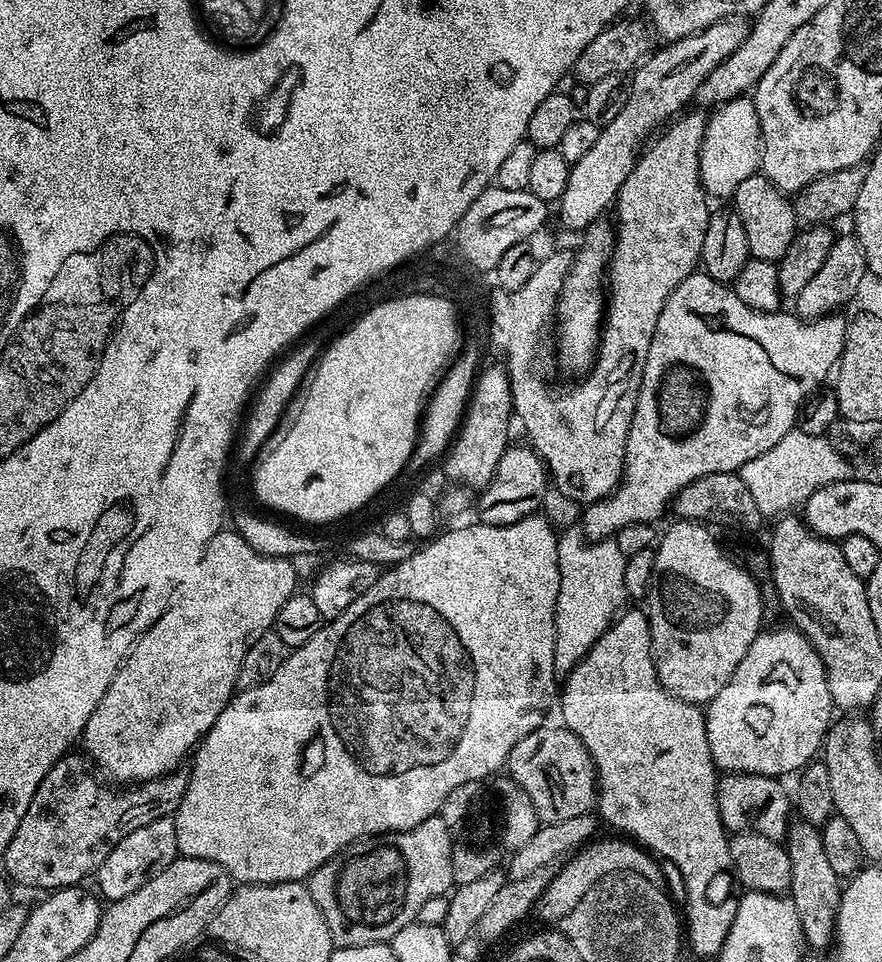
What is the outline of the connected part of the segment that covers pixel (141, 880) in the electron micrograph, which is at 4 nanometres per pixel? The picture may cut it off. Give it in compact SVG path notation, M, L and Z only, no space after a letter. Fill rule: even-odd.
M172 816L154 818L146 822L146 826L130 830L130 834L122 837L118 846L106 854L106 862L102 862L102 866L94 873L94 880L100 883L99 895L108 902L126 898L134 894L134 890L142 890L150 878L162 874L162 870L166 870L166 866L170 866L177 858L175 819Z

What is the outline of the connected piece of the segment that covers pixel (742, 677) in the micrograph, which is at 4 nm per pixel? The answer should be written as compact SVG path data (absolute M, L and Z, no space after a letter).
M792 626L788 628L786 632L761 631L754 638L750 650L746 650L746 658L738 662L738 670L734 670L730 682L726 682L726 686L722 686L722 690L718 690L718 694L706 706L706 738L712 762L721 773L745 772L755 776L784 778L787 772L799 773L821 751L834 720L828 679L822 658L818 658L814 646L803 632Z

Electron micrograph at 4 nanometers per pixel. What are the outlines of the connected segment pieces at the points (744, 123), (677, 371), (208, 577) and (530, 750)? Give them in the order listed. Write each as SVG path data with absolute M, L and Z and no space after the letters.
M747 95L727 100L715 109L713 116L707 117L704 136L700 142L699 179L709 197L731 197L736 187L746 178L757 175L760 168L760 122L756 113L756 101Z
M697 270L691 276L687 276L678 287L674 294L662 306L662 314L658 314L658 326L654 330L654 338L650 342L650 350L646 354L646 366L642 374L640 383L640 393L636 409L630 422L630 434L626 438L624 447L624 472L622 479L612 489L608 495L601 497L600 500L594 500L587 505L582 512L582 524L584 520L583 535L589 541L607 540L615 537L622 526L630 526L634 522L643 524L652 524L663 514L669 511L670 505L675 501L677 494L683 490L687 484L702 478L706 474L715 472L739 472L740 468L750 458L758 458L758 454L766 454L770 446L782 442L782 438L787 432L793 431L796 416L800 413L800 405L809 394L817 391L824 379L829 379L830 373L837 367L840 355L844 349L844 325L845 317L840 314L834 314L829 318L820 318L815 322L805 322L801 317L793 314L791 311L781 310L779 312L756 312L727 283L715 280L713 276Z
M221 530L217 532L214 539L209 540L208 545L204 548L204 557L198 562L198 566L184 577L183 582L176 589L176 595L173 596L171 604L158 618L158 622L154 622L148 627L139 636L136 643L132 645L131 650L128 652L128 657L117 668L114 678L106 690L106 694L102 694L94 714L90 714L90 718L86 722L82 745L84 744L85 750L92 755L93 762L102 771L109 772L116 780L151 782L157 780L159 776L167 776L168 773L177 771L183 765L180 763L184 759L184 763L189 759L190 753L203 740L204 735L210 730L210 726L214 726L218 714L222 714L222 710L237 691L240 667L242 666L242 658L246 658L246 650L263 632L269 631L275 625L278 610L282 610L282 602L286 602L286 598L290 598L293 592L297 591L296 568L292 564L295 563L291 559L261 556L235 530Z
M541 726L526 734L526 738L510 750L506 772L530 794L541 817L578 818L578 814L592 812L597 803L598 771L593 756L580 737L563 726L548 727Z

